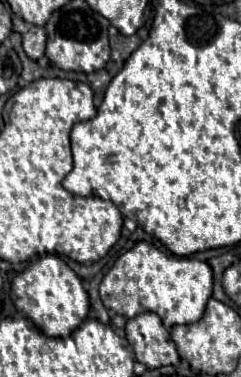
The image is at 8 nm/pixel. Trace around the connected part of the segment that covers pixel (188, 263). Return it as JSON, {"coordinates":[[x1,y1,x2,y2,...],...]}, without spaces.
{"coordinates":[[137,242,131,250,121,254,99,286,105,308,121,314,123,318,135,318,143,312,155,312,167,328,175,324,197,322,205,312,211,290,213,272,207,262,161,252,149,242]]}

